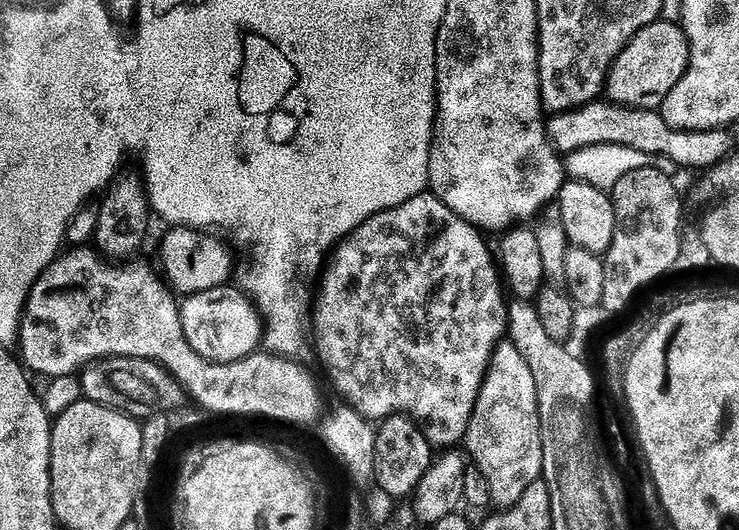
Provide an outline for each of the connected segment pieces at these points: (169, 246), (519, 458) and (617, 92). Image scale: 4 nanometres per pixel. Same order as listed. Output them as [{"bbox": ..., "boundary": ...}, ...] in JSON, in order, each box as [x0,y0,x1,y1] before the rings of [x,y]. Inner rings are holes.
[{"bbox":[160,226,234,298],"boundary":[[[172,226],[167,231],[160,244],[160,264],[164,267],[163,279],[177,297],[187,298],[206,290],[223,288],[233,279],[234,263],[228,253],[229,245],[223,239],[215,240],[212,237],[215,235],[195,228]]]},{"bbox":[466,342,544,510],"boundary":[[[501,342],[496,346],[492,355],[492,364],[484,378],[484,385],[478,394],[474,406],[474,414],[470,418],[470,426],[466,437],[467,455],[471,463],[482,474],[486,474],[486,482],[490,482],[492,503],[497,509],[503,510],[512,507],[530,490],[530,486],[541,479],[544,470],[544,443],[542,442],[542,426],[540,425],[540,403],[538,390],[534,382],[534,374],[528,365],[527,355],[522,351],[519,343],[507,344]]]},{"bbox":[607,18,690,110],"boundary":[[[663,18],[656,20],[643,28],[613,62],[608,72],[607,99],[623,108],[658,110],[666,102],[670,90],[682,82],[689,62],[690,44],[683,27]]]}]

